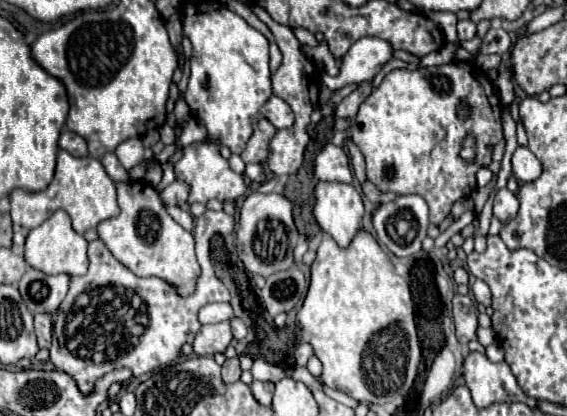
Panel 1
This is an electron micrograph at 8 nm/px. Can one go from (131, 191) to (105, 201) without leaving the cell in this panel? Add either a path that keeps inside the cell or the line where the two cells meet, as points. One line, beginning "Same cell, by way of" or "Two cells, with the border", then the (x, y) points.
Two cells, with the border (96, 228), (97, 225), (101, 223), (101, 221), (106, 221), (111, 217), (116, 217), (120, 213), (120, 207), (117, 199), (116, 183)

